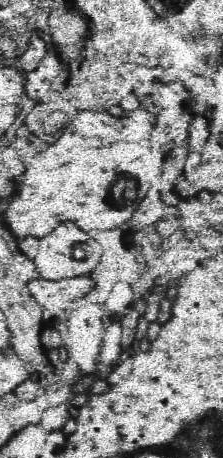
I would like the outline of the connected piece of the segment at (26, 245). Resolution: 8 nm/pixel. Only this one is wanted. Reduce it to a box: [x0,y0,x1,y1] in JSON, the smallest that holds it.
[17,238,37,258]

